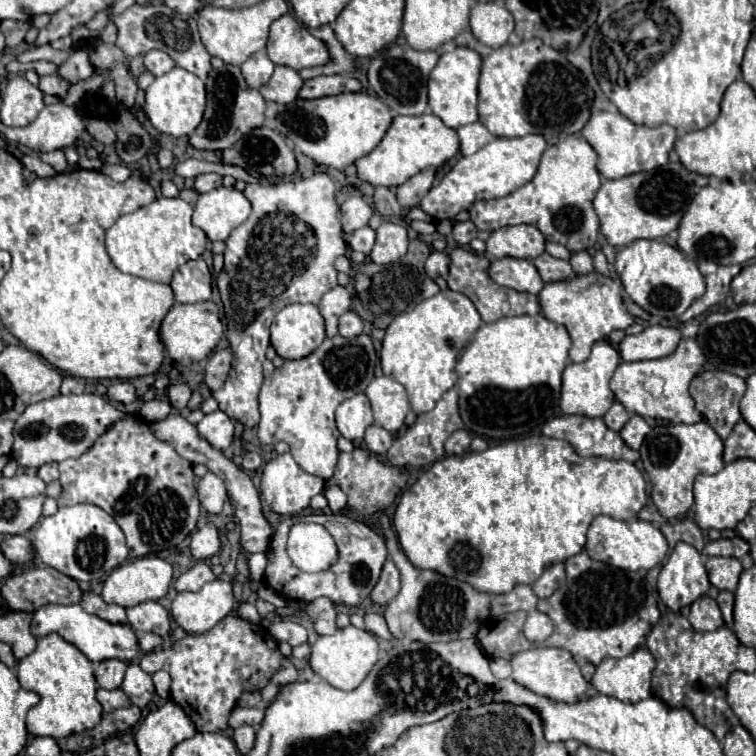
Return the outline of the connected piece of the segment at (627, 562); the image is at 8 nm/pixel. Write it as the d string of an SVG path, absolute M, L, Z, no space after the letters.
M598 516L594 518L588 530L586 552L590 554L590 558L606 562L610 566L618 566L622 570L640 570L640 568L650 570L656 564L660 564L668 554L668 542L652 522L646 522L646 520L628 522L628 520L616 520L610 516Z

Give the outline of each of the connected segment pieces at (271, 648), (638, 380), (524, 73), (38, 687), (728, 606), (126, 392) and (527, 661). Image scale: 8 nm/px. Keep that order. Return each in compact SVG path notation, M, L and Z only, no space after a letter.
M226 616L204 634L188 634L170 648L144 654L140 668L148 674L166 670L172 676L170 698L186 710L200 732L218 732L228 726L228 714L244 690L260 690L280 668L278 642L260 624Z
M694 338L682 340L672 356L658 360L640 360L640 362L622 362L610 382L610 388L616 400L630 412L642 418L664 418L674 424L694 424L700 422L702 416L694 408L694 400L688 396L690 380L702 372L704 354Z
M540 38L520 44L504 44L482 62L478 82L480 122L494 136L526 134L578 134L590 120L590 102L594 98L584 74L574 68L566 56L546 46Z
M58 634L38 640L38 648L22 658L16 668L18 680L26 690L40 696L40 704L26 716L26 728L34 736L64 738L94 728L102 718L102 706L96 700L96 680L92 662L70 642Z
M720 592L718 598L716 598L720 610L722 610L722 616L724 616L724 622L728 628L732 628L732 608L734 608L734 594L732 592Z
M115 379L108 387L107 397L112 402L122 402L122 404L134 404L136 402L136 390L130 382L122 382Z
M534 648L534 650L526 650L522 654L516 654L512 660L512 678L532 690L534 694L542 696L542 698L548 698L552 702L564 702L564 704L576 704L580 702L588 688L590 688L590 682L584 680L582 672L580 672L580 666L574 662L572 654L564 648Z

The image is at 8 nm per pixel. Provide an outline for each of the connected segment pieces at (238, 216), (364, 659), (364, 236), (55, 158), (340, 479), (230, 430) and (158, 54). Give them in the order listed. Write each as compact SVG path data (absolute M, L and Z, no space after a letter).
M220 186L200 194L192 224L202 228L210 240L226 240L236 226L246 222L250 212L250 202L240 190Z
M354 626L340 628L332 636L320 636L316 644L312 646L312 654L310 654L312 670L318 672L326 682L330 682L334 688L340 688L340 690L354 690L372 670L376 660L378 660L376 636L370 634L368 630L360 630Z
M364 226L364 228L360 228L360 230L356 230L348 236L350 248L358 250L358 252L364 252L366 256L372 252L374 240L376 240L376 232L370 226Z
M55 150L53 152L44 153L41 156L41 159L47 164L50 164L57 173L65 171L68 165L63 150Z
M342 452L332 478L326 480L326 488L328 486L340 486L344 490L344 494L348 496L350 508L354 508L354 510L358 510L362 514L374 514L374 512L382 512L382 510L386 510L388 506L394 504L396 496L406 486L406 474L396 466L382 464L374 454L368 454L366 462L360 464L356 460L354 452L352 454Z
M210 412L206 414L198 424L196 424L198 432L202 434L202 438L206 438L214 448L224 450L232 444L232 436L234 436L234 420L222 412Z
M150 50L146 56L144 56L144 66L146 70L150 70L154 76L162 76L166 72L170 72L176 64L174 60L162 52L162 50Z

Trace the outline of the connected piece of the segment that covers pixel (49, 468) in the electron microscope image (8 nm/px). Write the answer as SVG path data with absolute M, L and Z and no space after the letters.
M50 462L50 464L40 466L40 468L38 468L38 476L40 476L46 484L50 484L52 480L58 480L58 464L56 464L56 462Z

